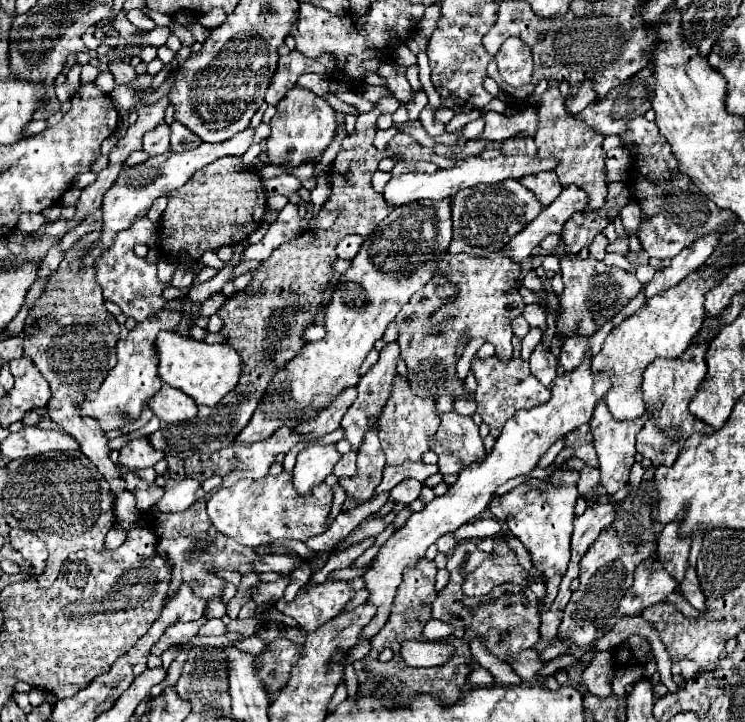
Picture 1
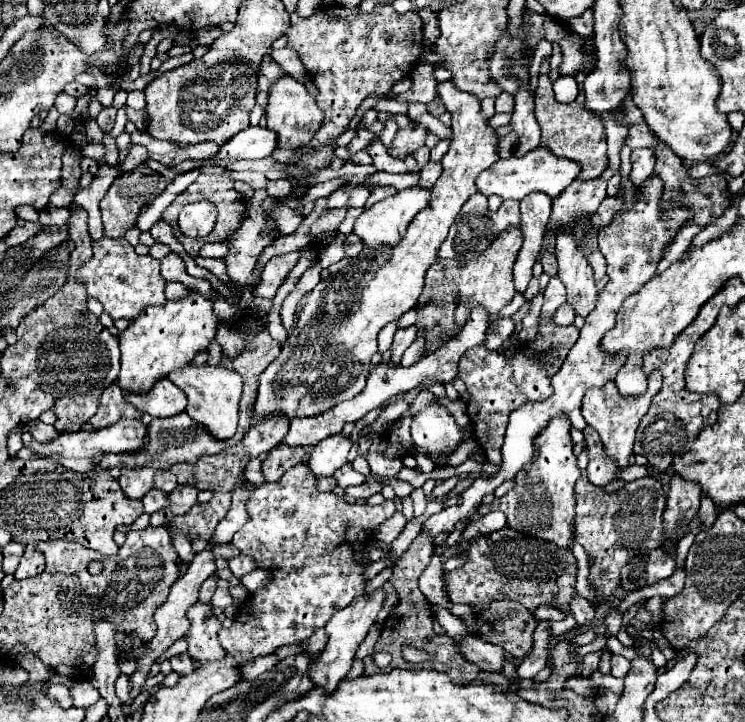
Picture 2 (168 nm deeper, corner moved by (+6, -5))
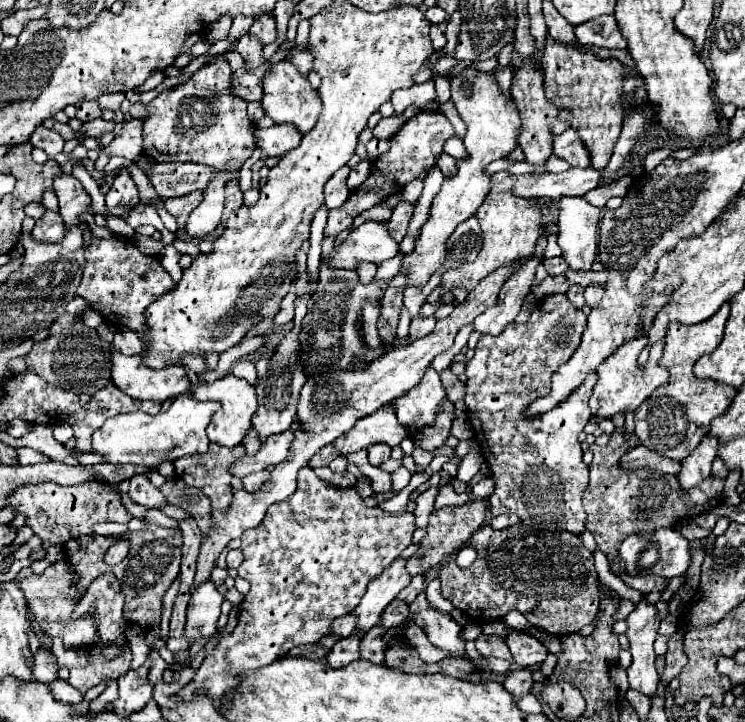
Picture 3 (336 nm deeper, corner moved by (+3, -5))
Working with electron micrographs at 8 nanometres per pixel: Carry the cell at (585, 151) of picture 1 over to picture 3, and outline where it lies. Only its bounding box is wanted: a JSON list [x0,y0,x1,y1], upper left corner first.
[540,34,624,170]

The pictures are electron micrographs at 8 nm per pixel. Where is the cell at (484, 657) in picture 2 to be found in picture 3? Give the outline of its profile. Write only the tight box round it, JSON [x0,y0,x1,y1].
[410,576,464,652]

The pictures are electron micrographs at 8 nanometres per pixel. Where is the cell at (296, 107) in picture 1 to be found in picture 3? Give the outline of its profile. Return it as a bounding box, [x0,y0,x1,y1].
[262,62,322,134]

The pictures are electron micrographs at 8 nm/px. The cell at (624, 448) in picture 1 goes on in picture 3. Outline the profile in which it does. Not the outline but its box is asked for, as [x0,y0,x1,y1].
[590,332,668,418]

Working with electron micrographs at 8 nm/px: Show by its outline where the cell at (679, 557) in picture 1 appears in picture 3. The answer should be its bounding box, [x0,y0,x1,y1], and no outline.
[678,436,718,488]

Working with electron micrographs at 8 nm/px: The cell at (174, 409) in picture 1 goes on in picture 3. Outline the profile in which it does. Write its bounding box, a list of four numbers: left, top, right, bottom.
[110,352,190,402]

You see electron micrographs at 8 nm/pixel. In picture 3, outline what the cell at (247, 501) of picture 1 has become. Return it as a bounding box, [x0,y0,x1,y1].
[178,468,416,700]

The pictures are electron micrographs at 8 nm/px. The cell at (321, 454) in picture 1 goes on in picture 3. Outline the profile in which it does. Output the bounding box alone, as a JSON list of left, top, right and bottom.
[334,406,406,452]

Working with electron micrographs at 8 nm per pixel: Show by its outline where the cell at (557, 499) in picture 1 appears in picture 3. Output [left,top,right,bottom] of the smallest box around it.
[466,294,592,534]

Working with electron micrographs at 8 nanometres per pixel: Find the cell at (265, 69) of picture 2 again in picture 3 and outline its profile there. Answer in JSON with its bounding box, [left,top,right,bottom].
[230,64,270,102]

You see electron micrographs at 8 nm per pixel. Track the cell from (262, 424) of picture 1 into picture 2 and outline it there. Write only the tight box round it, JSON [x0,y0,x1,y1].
[255,82,499,420]

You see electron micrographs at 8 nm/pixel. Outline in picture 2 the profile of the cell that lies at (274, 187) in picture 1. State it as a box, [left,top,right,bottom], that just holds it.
[229,172,269,190]

